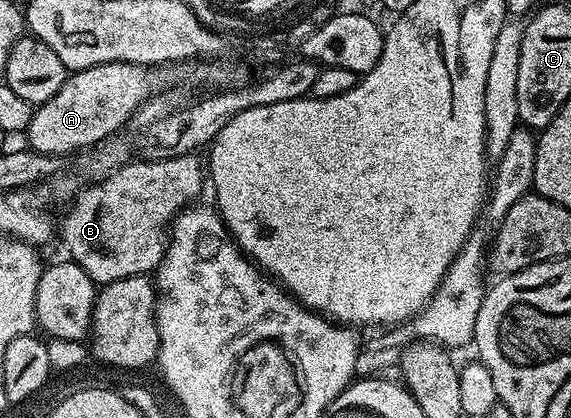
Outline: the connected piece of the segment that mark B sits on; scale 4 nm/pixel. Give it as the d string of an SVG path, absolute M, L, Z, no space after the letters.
M197 153L181 154L175 158L161 158L160 160L127 161L117 170L106 175L101 180L95 180L85 188L79 189L73 195L74 207L60 218L60 238L66 245L69 257L96 284L105 284L124 280L128 276L137 274L149 275L157 271L162 257L166 254L168 231L174 217L187 206L199 201L198 193L204 186L204 162L198 159Z

